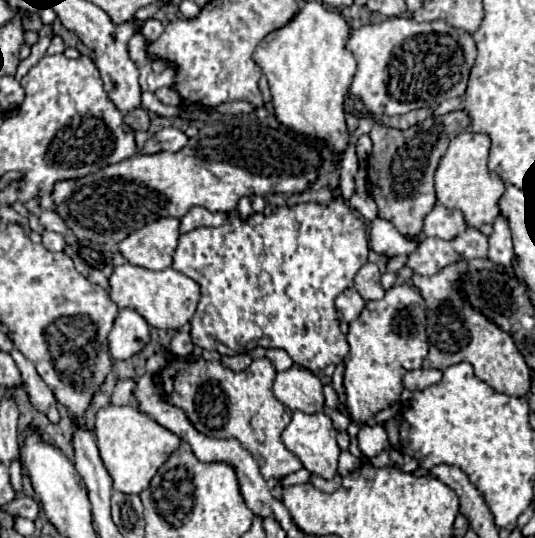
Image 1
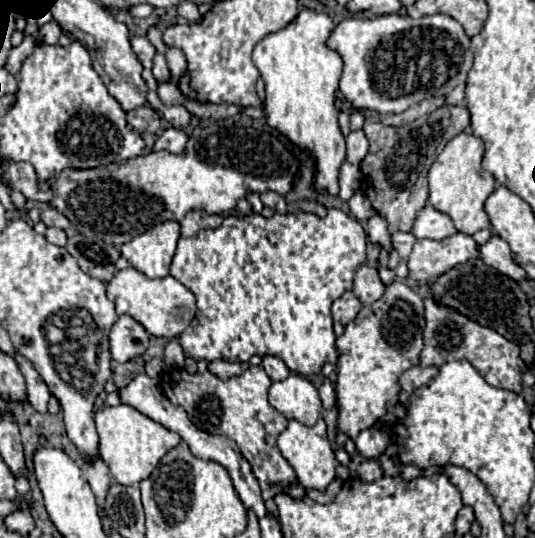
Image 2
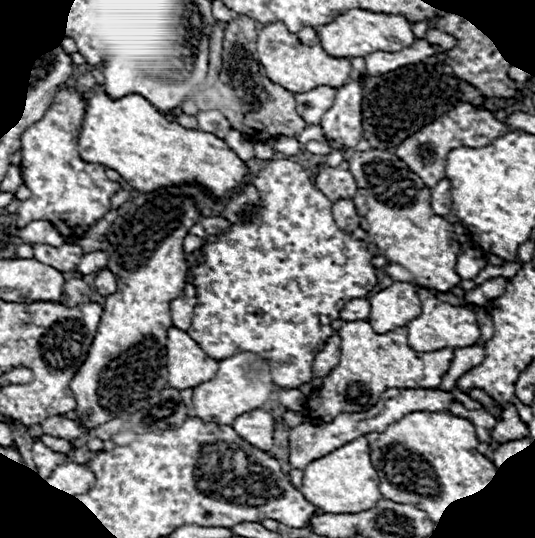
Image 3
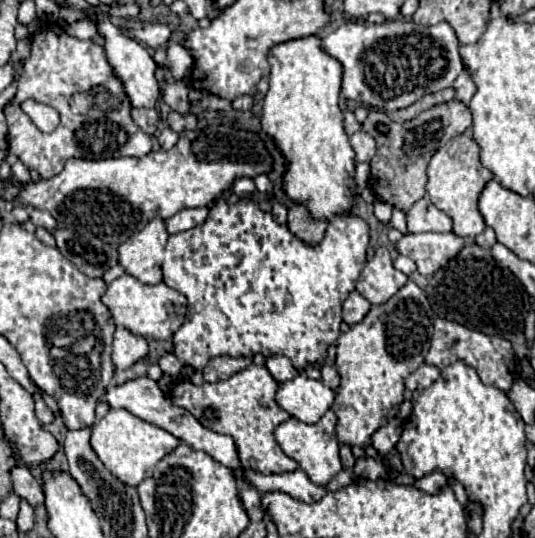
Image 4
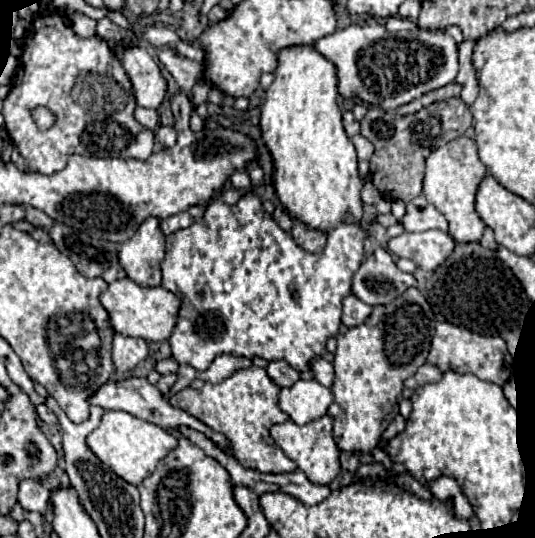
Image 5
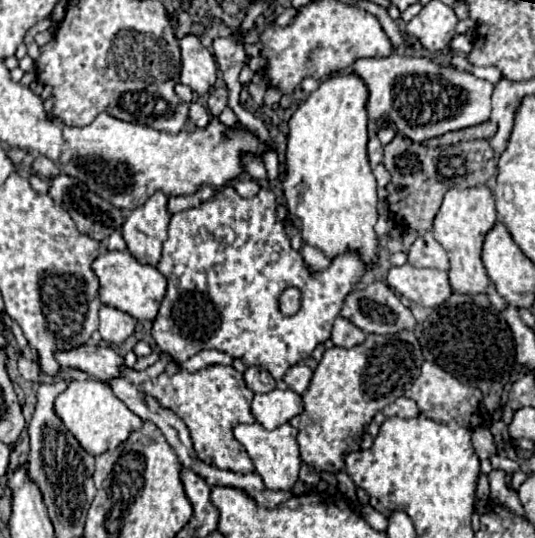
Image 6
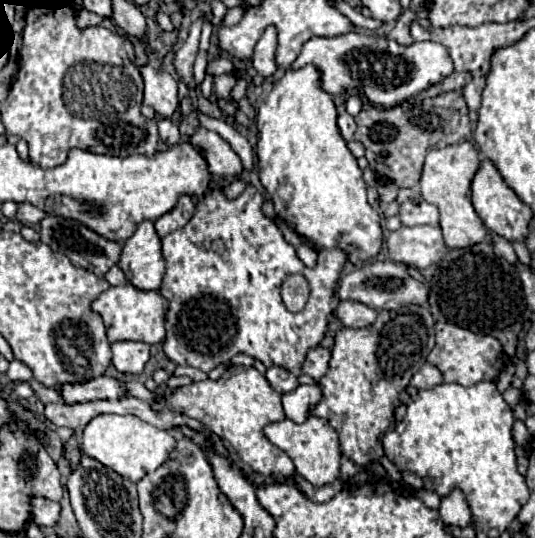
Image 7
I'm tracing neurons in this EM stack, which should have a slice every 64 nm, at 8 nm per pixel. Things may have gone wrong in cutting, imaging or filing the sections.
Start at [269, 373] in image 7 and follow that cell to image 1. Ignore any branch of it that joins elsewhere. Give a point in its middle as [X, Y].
[280, 360]

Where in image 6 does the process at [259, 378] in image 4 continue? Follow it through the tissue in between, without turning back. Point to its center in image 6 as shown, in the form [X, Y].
[212, 401]

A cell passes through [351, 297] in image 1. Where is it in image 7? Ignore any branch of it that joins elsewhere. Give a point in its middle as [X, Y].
[354, 314]

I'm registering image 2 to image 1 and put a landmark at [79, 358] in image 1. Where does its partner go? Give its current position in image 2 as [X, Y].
[78, 355]

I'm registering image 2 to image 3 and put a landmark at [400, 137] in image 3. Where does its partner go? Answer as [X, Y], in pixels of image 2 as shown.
[448, 312]

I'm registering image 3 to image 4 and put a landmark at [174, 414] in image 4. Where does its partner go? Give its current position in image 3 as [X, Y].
[339, 426]

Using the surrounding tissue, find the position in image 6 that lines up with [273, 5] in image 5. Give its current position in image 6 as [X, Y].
[328, 17]

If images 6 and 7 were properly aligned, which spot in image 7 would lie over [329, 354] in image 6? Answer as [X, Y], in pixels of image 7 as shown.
[343, 337]

